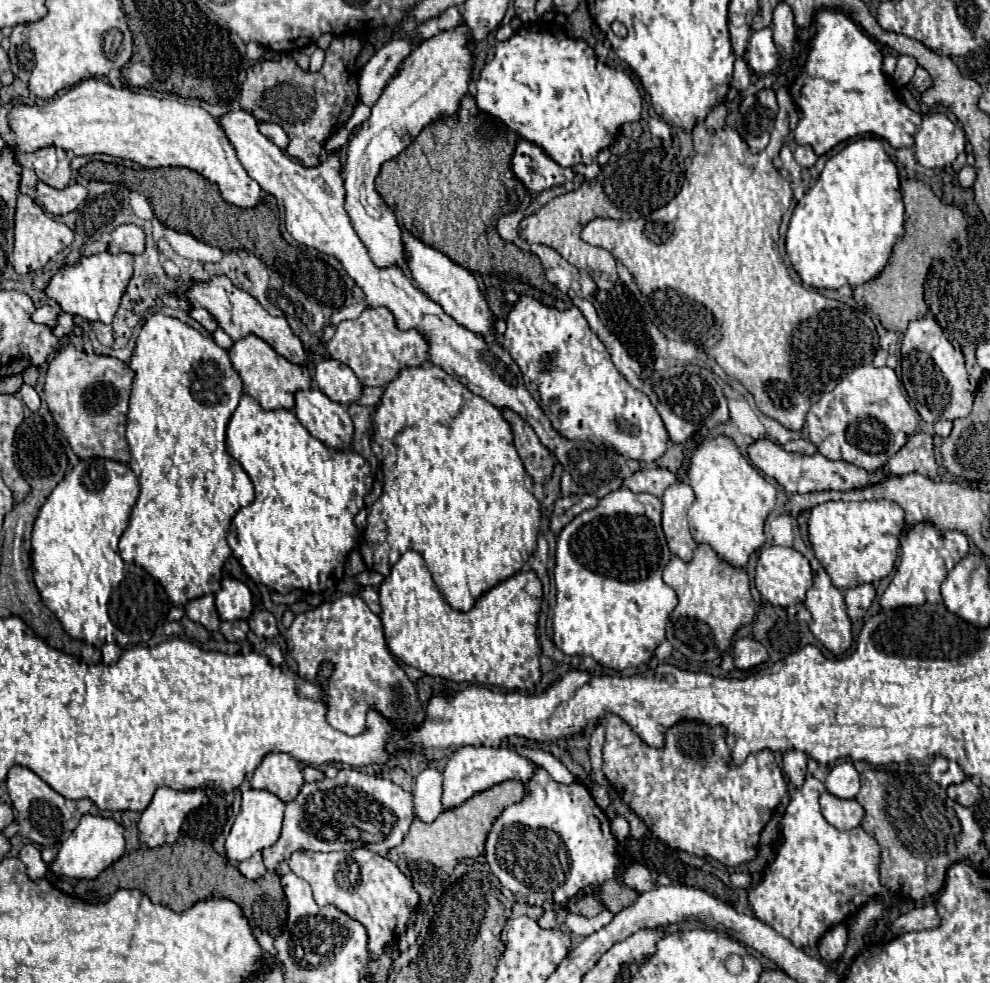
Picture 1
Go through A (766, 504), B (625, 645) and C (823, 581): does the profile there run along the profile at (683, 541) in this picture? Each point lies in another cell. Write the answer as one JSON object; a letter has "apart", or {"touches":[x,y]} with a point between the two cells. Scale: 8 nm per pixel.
{"A":{"touches":[689,509]},"B":{"touches":[664,534]},"C":"apart"}

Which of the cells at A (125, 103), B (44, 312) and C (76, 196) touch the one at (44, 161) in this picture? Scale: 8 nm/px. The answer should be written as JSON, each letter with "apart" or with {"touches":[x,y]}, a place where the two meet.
{"A":{"touches":[42,148]},"B":"apart","C":{"touches":[53,186]}}

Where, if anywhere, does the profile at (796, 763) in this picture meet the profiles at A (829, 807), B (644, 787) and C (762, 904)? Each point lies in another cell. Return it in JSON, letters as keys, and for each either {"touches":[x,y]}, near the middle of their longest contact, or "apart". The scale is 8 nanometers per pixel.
{"A":"apart","B":{"touches":[785,777]},"C":{"touches":[801,785]}}

